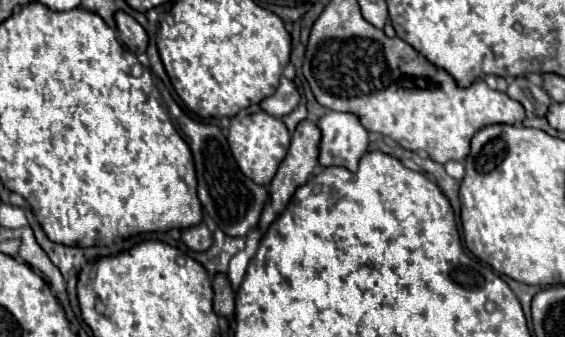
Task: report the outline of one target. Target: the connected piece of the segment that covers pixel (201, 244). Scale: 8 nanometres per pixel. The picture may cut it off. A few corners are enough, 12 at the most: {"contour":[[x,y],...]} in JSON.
{"contour":[[206,224],[184,230],[182,242],[194,252],[206,252],[212,236]]}

